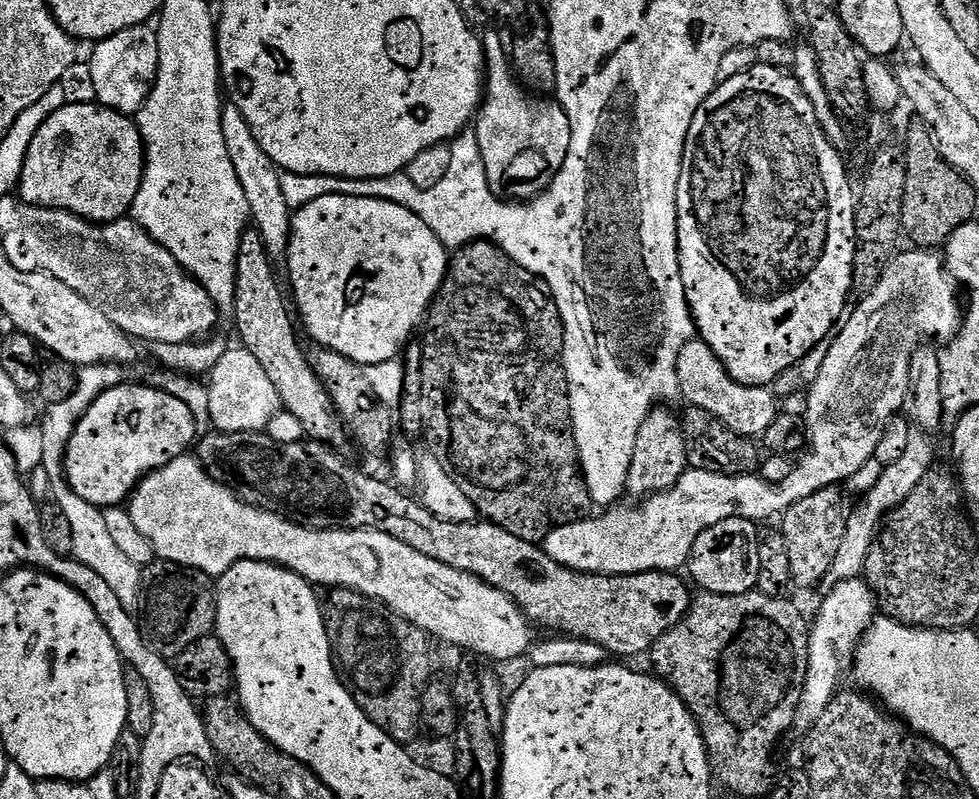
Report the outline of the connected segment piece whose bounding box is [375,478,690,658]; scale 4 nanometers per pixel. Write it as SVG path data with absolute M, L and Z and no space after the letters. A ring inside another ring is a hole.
M376 479L376 529L378 532L385 532L394 538L398 538L398 542L406 542L406 546L410 546L414 550L418 550L418 554L426 554L426 558L434 558L438 562L442 562L446 566L450 566L459 572L465 572L471 576L477 576L479 580L485 580L487 584L491 584L493 588L502 590L507 596L512 597L517 604L520 605L520 611L524 613L529 621L537 620L540 624L545 624L548 628L557 628L557 633L563 634L565 637L576 637L582 640L589 640L600 647L604 647L606 651L616 658L624 658L620 656L640 656L651 649L652 644L658 638L662 638L662 634L666 634L669 630L679 624L686 616L689 615L688 609L688 588L679 580L679 575L670 572L639 572L633 576L598 576L595 572L575 572L573 568L567 568L561 564L556 564L544 552L543 547L526 542L522 538L514 538L514 534L510 534L506 530L499 528L497 524L487 522L479 522L480 524L455 524L452 518L443 520L438 518L430 510L424 508L419 499L407 496L407 491L401 490L395 483L387 484L383 479Z

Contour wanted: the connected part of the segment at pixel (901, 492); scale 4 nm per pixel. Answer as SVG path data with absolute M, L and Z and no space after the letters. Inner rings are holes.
M915 431L912 435L909 446L906 446L905 453L898 459L891 461L885 467L879 482L865 495L863 500L866 501L864 501L853 513L851 511L847 515L847 530L846 534L844 534L842 538L842 546L838 548L838 555L835 558L834 566L830 568L830 571L824 579L825 585L828 584L827 587L833 588L841 582L857 579L863 575L863 568L867 554L875 543L883 520L891 510L902 504L904 500L910 496L910 492L914 490L918 482L920 482L925 474L931 469L932 464L930 464L930 462L934 458L934 448L929 439L931 439L931 437L925 431Z

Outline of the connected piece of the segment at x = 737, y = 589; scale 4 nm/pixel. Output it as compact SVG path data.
M735 516L698 534L698 542L694 542L686 568L692 571L703 591L733 596L746 594L759 585L756 583L760 580L760 532L756 528L759 528L757 521Z

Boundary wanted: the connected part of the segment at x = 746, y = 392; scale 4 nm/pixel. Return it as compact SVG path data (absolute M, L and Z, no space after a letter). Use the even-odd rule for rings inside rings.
M692 340L682 350L678 360L678 378L680 379L680 393L683 399L693 408L701 408L714 418L718 418L730 430L749 438L760 438L768 428L778 419L776 413L776 396L771 387L755 388L740 384L728 375L711 349L703 340Z

